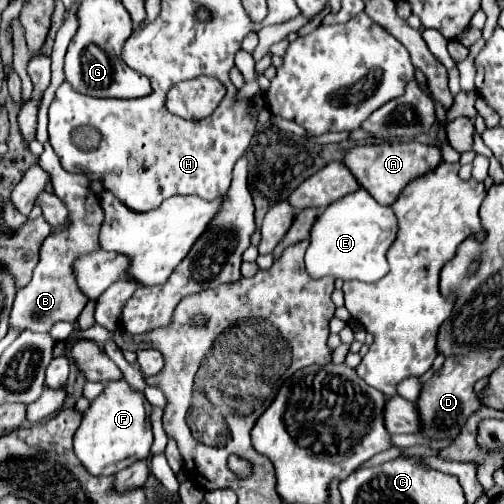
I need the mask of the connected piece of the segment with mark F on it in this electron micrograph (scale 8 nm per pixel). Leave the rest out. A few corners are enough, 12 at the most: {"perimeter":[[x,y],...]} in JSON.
{"perimeter":[[110,380],[74,434],[90,474],[150,454],[144,392]]}

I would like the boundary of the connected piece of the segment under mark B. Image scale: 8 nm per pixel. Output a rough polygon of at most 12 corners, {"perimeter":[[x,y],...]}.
{"perimeter":[[44,144],[40,166],[72,226],[50,232],[10,324],[50,332],[88,302],[72,272],[100,250],[104,210],[90,178],[66,172]]}

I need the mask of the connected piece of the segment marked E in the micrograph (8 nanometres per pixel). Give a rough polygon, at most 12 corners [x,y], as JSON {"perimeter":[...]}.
{"perimeter":[[364,188],[312,226],[314,278],[376,282],[396,240],[392,208]]}

